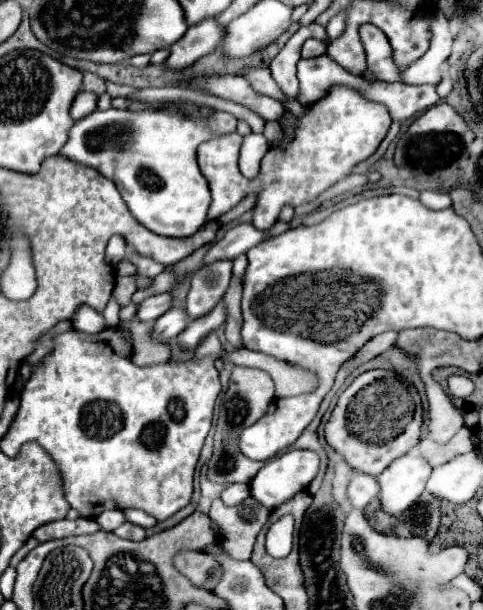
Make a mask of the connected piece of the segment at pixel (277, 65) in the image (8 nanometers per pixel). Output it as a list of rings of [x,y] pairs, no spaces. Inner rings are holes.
[[[310,24],[300,28],[288,42],[286,46],[280,50],[280,54],[270,62],[270,72],[272,78],[278,82],[278,86],[284,90],[284,94],[290,100],[298,100],[300,98],[300,88],[298,88],[298,78],[296,78],[296,64],[300,60],[300,48],[304,44],[304,40],[308,38],[316,38],[322,40],[326,46],[330,44],[326,28],[320,24]]]

